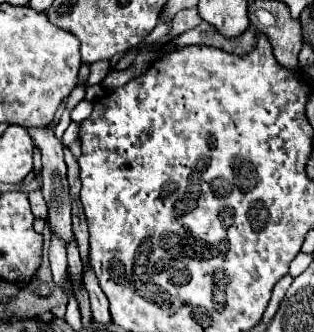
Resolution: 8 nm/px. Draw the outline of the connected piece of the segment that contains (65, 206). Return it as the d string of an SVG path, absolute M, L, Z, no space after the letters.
M41 127L41 129L29 129L29 135L33 137L35 145L41 149L43 155L43 169L41 169L41 177L43 177L43 197L47 201L47 223L49 229L55 237L59 237L65 245L69 245L73 241L73 229L71 229L71 197L69 197L69 185L67 185L67 175L65 175L65 161L63 161L63 143L57 141L53 137L53 129Z

